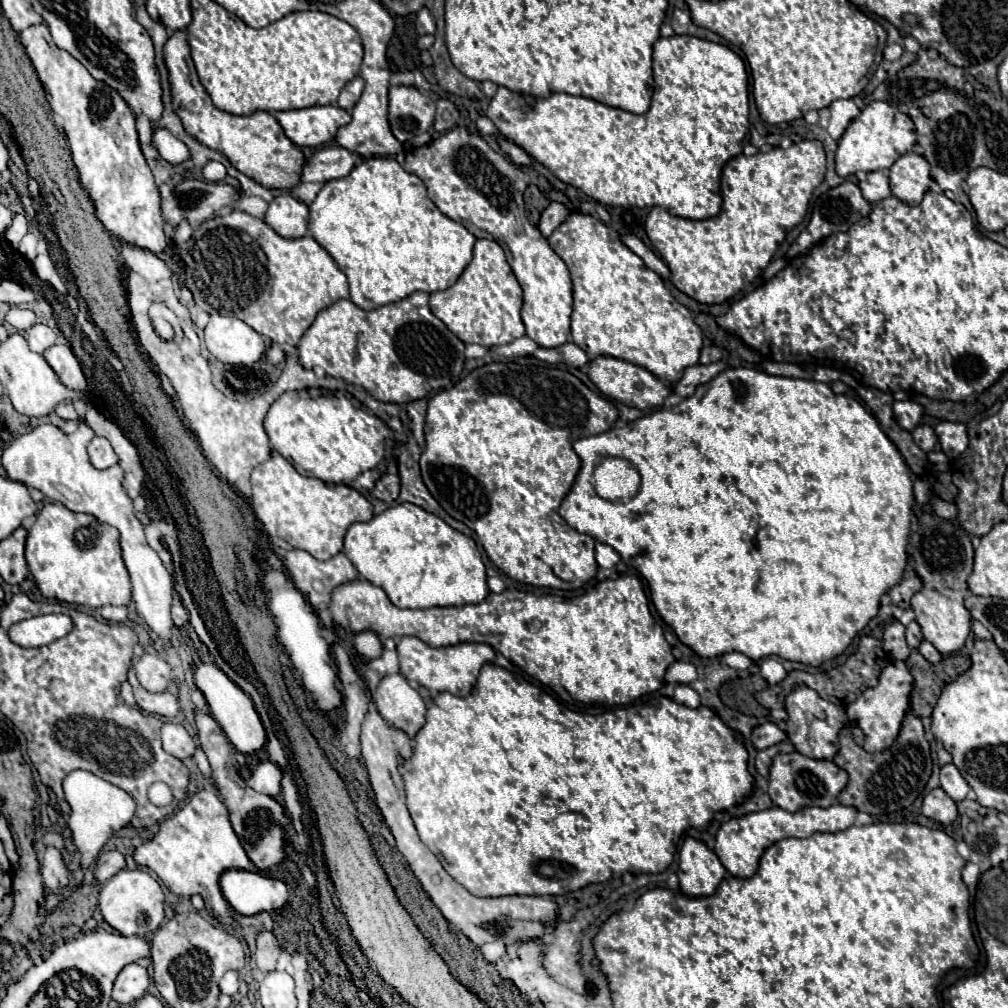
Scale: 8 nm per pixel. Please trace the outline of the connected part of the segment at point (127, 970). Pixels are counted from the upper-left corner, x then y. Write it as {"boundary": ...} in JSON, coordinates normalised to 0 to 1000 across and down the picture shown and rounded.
{"boundary":[[[128,955],[120,961],[120,965],[114,971],[112,977],[112,991],[116,995],[132,995],[136,989],[144,985],[148,979],[148,967],[144,959],[138,959],[136,955]]]}

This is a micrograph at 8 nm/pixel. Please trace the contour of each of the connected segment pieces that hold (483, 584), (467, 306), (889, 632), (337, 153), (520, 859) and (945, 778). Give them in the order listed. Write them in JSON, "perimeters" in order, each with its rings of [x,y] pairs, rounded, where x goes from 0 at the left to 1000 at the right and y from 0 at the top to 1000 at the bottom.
{"perimeters":[[[[410,499],[386,503],[364,519],[350,519],[344,525],[340,547],[356,570],[378,582],[398,604],[465,600],[485,590],[481,561],[471,537]]],[[[475,237],[471,241],[469,257],[453,281],[441,289],[432,289],[426,303],[430,313],[436,314],[459,340],[491,344],[521,332],[521,322],[517,318],[519,289],[503,261],[501,249],[489,237]]],[[[888,616],[888,618],[884,618],[884,620],[878,622],[876,644],[886,654],[894,654],[894,656],[898,656],[904,650],[904,644],[900,642],[900,636],[898,636],[898,622],[892,616]]],[[[324,144],[316,150],[313,150],[299,174],[299,180],[328,180],[338,178],[348,172],[348,168],[354,164],[354,154],[336,146],[336,144]]],[[[398,632],[398,636],[394,638],[394,650],[396,650],[398,670],[402,674],[412,676],[426,686],[436,686],[436,689],[432,691],[430,699],[424,705],[422,721],[412,731],[412,743],[410,743],[408,753],[404,753],[400,759],[396,759],[396,765],[402,775],[404,801],[406,801],[410,814],[414,816],[418,834],[436,850],[439,862],[471,890],[557,888],[557,882],[570,884],[570,882],[582,880],[586,876],[602,876],[608,870],[616,870],[622,864],[656,866],[666,858],[668,838],[672,838],[672,834],[678,830],[680,824],[684,824],[684,822],[699,824],[711,805],[723,803],[725,799],[731,799],[733,795],[737,797],[747,783],[749,773],[741,765],[743,747],[739,743],[737,729],[729,723],[723,723],[713,713],[713,709],[699,699],[686,703],[686,701],[674,699],[668,693],[656,689],[646,695],[638,695],[638,697],[630,697],[630,699],[622,699],[622,701],[610,701],[596,709],[580,709],[580,707],[570,707],[570,705],[559,701],[545,688],[531,682],[529,678],[523,678],[515,670],[501,666],[493,660],[485,660],[491,656],[491,646],[487,640],[481,640],[481,638],[455,638],[449,642],[432,644],[432,642],[422,640],[414,632]]],[[[945,757],[934,761],[934,781],[945,795],[955,795],[963,783]]]]}

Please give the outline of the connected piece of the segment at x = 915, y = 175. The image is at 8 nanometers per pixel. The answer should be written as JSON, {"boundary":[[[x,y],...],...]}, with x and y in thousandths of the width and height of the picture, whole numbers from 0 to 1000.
{"boundary":[[[910,152],[894,154],[882,168],[884,191],[900,203],[912,203],[916,193],[922,189],[924,164]]]}

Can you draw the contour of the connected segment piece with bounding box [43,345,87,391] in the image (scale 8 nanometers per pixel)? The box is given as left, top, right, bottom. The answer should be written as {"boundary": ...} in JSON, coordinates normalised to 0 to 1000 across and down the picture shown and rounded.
{"boundary":[[[53,342],[43,350],[43,354],[53,364],[63,382],[66,382],[68,386],[86,388],[86,376],[68,342]]]}

